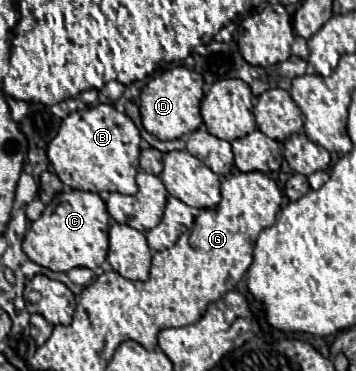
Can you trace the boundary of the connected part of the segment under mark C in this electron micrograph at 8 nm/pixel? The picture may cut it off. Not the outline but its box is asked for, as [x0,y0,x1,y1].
[23,191,109,271]

